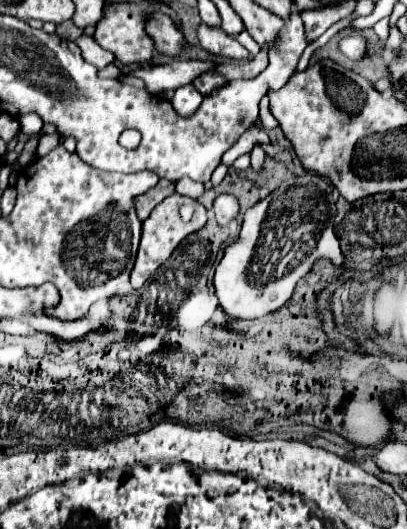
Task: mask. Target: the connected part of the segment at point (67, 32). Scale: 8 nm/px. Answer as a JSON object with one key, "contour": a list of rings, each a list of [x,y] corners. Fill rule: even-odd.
{"contour":[[[68,20],[58,24],[56,32],[62,36],[64,34],[64,39],[73,42],[82,35],[83,29],[76,27],[72,20]]]}

